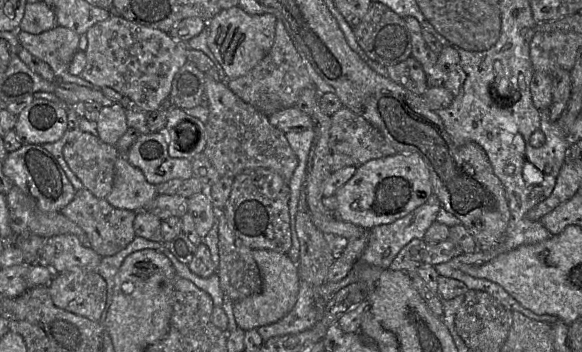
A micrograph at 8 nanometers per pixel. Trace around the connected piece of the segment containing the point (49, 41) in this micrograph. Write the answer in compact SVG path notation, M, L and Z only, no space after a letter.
M62 26L38 35L17 31L17 38L21 47L47 63L58 79L68 72L72 59L79 50L80 35Z

